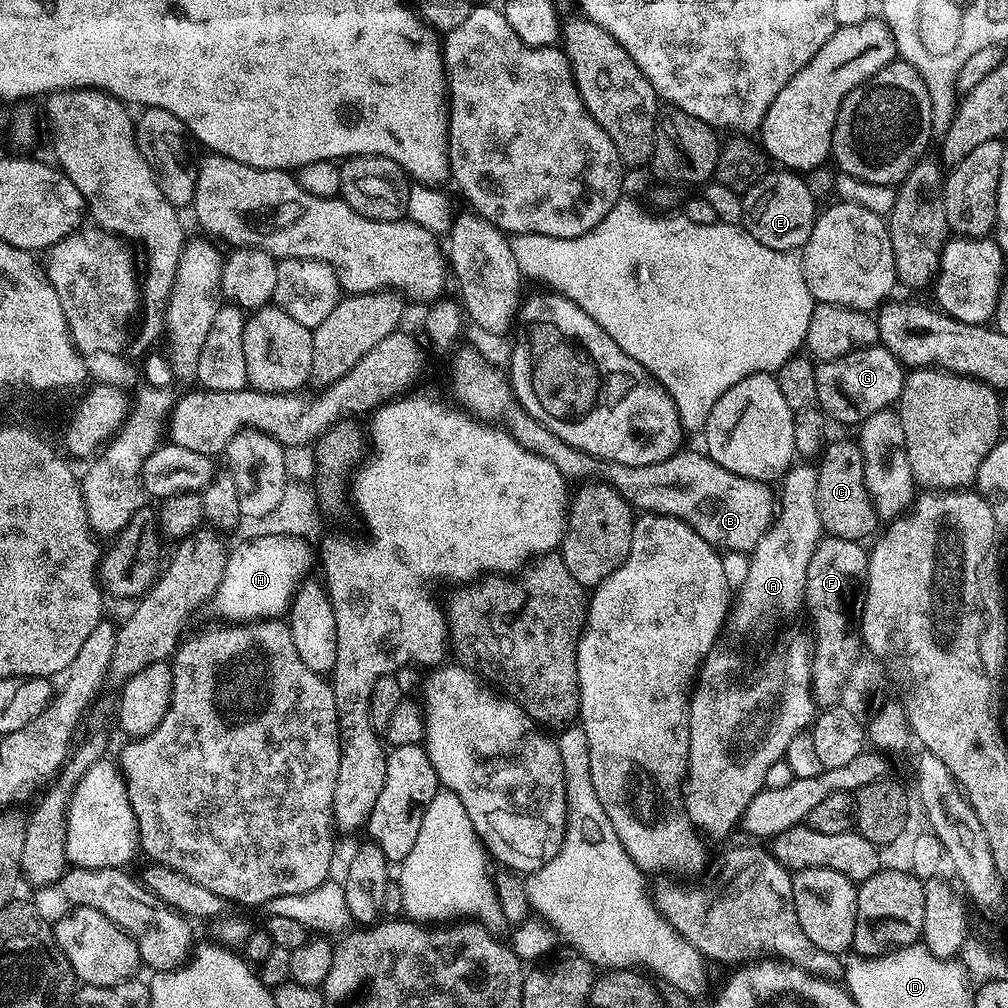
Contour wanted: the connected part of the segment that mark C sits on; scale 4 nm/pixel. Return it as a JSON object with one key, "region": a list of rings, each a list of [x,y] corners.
{"region":[[[855,439],[836,440],[833,444],[831,441],[825,447],[820,462],[816,468],[818,478],[816,505],[821,529],[830,536],[867,541],[867,536],[872,531],[873,533],[877,531],[878,517],[866,490],[864,459],[859,443]]]}

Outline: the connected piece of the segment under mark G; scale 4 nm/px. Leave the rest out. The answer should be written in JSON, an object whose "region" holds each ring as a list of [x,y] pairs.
{"region":[[[873,346],[870,348],[855,348],[850,354],[839,356],[836,360],[826,360],[815,365],[817,398],[816,404],[825,417],[837,420],[840,424],[853,424],[859,426],[870,414],[876,414],[883,410],[888,410],[899,401],[906,375],[905,365],[900,363],[900,359],[883,346]]]}

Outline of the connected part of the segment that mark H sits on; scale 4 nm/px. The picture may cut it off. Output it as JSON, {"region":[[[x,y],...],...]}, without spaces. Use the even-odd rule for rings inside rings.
{"region":[[[266,536],[245,540],[227,553],[224,575],[214,590],[216,612],[228,622],[255,622],[287,613],[297,588],[312,564],[310,544],[297,536]]]}

